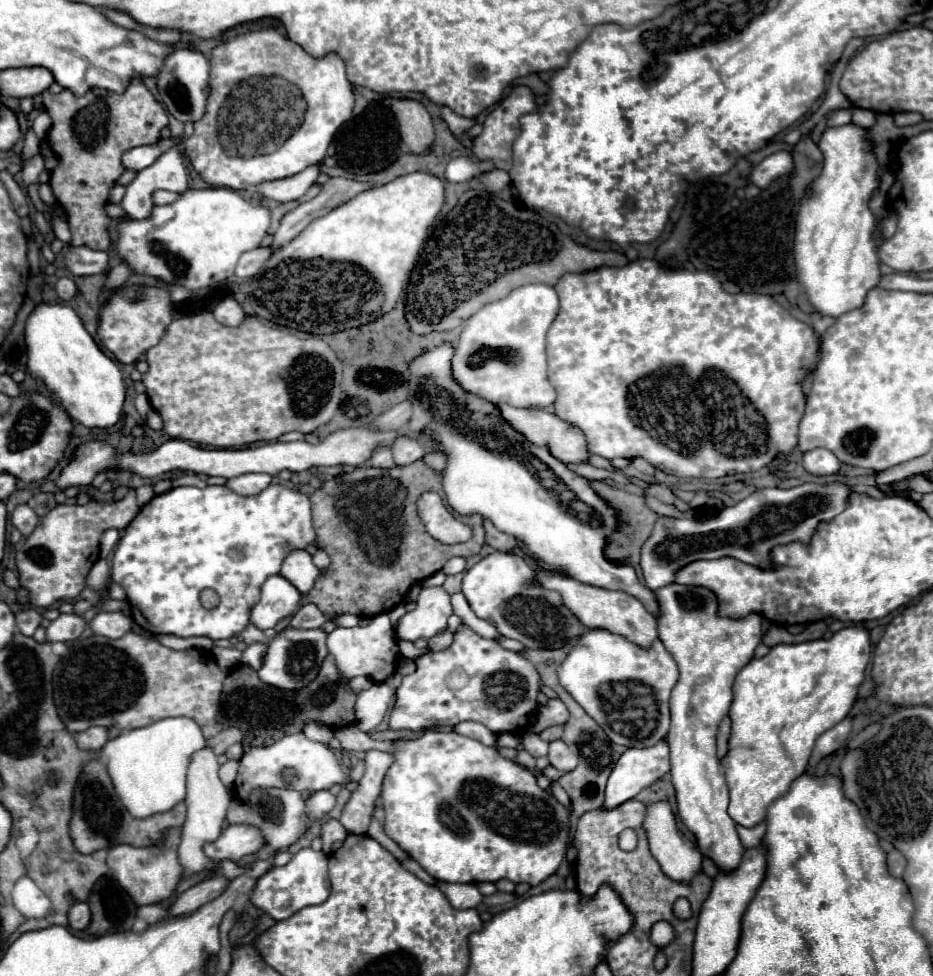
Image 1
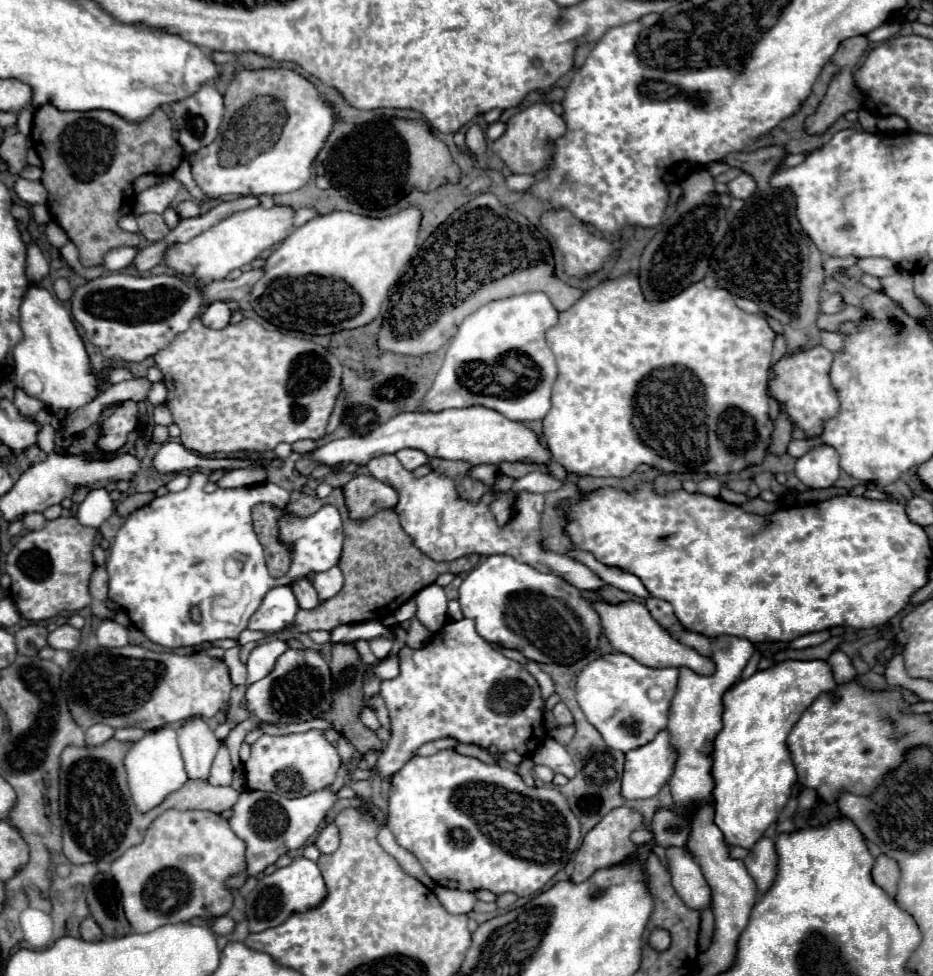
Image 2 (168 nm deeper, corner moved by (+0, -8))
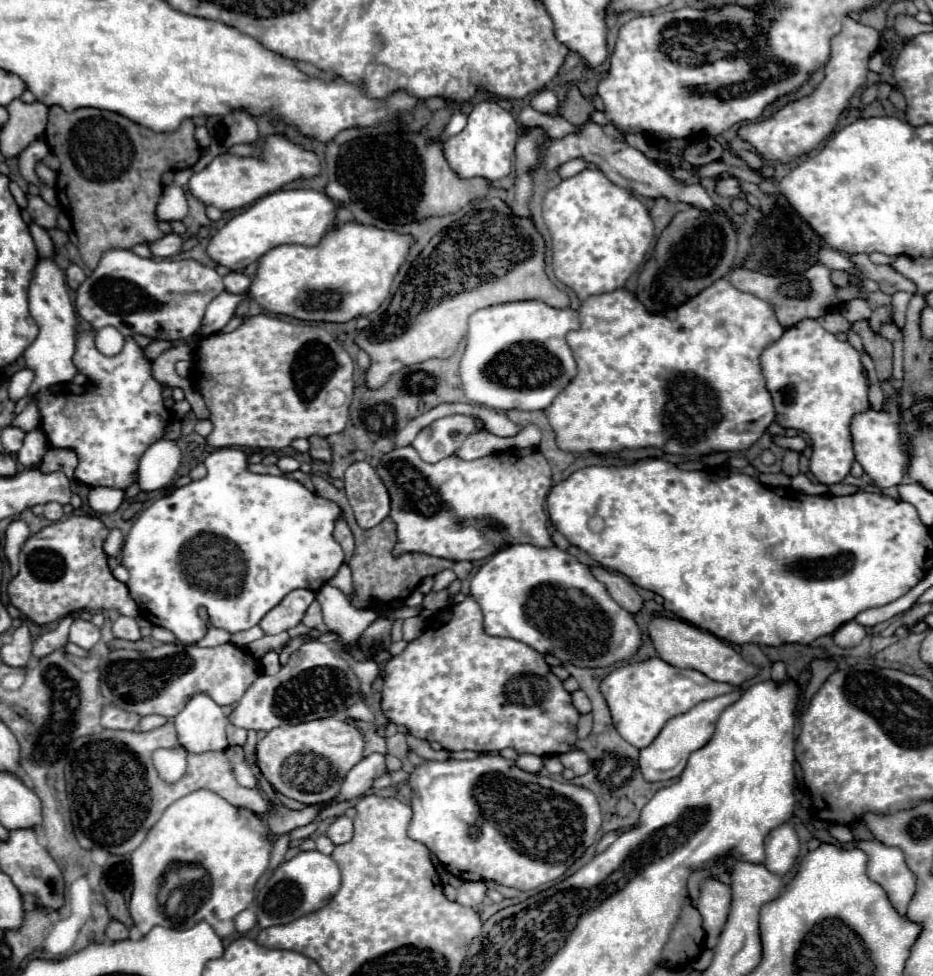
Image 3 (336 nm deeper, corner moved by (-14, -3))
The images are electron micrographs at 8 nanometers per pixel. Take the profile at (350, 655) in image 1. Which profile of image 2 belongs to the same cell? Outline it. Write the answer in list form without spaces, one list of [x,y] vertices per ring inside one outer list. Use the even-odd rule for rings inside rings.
[[[372,638],[370,640],[370,648],[372,648],[372,652],[374,652],[374,656],[378,658],[378,660],[384,660],[388,654],[390,654],[390,648],[392,648],[392,640],[388,640],[388,638]]]

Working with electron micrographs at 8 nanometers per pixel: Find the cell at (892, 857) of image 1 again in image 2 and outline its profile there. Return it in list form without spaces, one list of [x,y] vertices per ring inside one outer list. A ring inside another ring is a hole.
[[[880,854],[876,858],[876,864],[872,868],[872,880],[888,894],[894,896],[896,894],[896,884],[900,880],[900,868],[896,864],[896,860]]]

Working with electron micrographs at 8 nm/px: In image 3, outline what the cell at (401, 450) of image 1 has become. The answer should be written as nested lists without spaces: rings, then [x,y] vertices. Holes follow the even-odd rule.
[[[448,415],[424,427],[412,441],[412,447],[424,461],[436,463],[454,455],[464,439],[476,431],[478,427],[474,427],[474,419],[468,415]]]

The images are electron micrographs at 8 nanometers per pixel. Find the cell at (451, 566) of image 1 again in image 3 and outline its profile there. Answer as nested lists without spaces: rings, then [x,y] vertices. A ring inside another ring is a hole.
[[[440,571],[438,575],[434,575],[434,585],[432,591],[440,591],[446,589],[452,581],[456,579],[456,575],[452,571]]]

